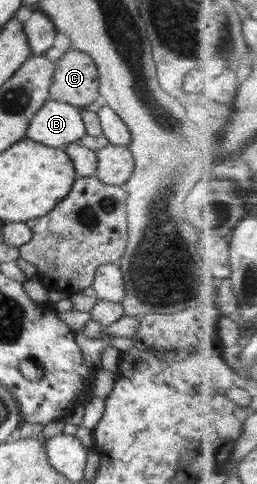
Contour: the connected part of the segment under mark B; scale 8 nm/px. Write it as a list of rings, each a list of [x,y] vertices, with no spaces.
[[[49,98],[30,120],[26,138],[59,149],[78,142],[86,135],[80,109]]]

